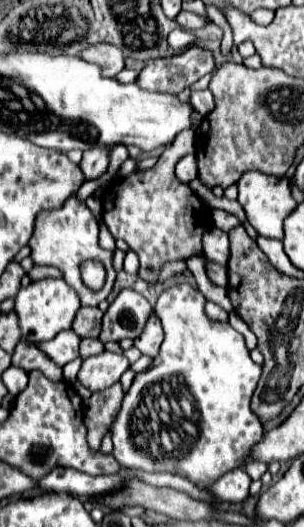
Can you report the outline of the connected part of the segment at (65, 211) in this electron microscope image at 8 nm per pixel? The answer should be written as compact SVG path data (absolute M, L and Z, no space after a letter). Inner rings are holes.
M72 195L64 207L54 209L54 211L44 211L38 215L36 229L34 229L34 235L28 245L32 247L30 257L36 265L52 265L62 271L64 281L78 293L84 307L98 307L98 303L110 295L114 281L116 281L116 271L112 267L114 251L106 251L98 245L98 221L90 213L90 209L76 199L76 195ZM88 259L98 259L106 267L106 285L98 293L90 291L80 279L80 263L88 261Z

